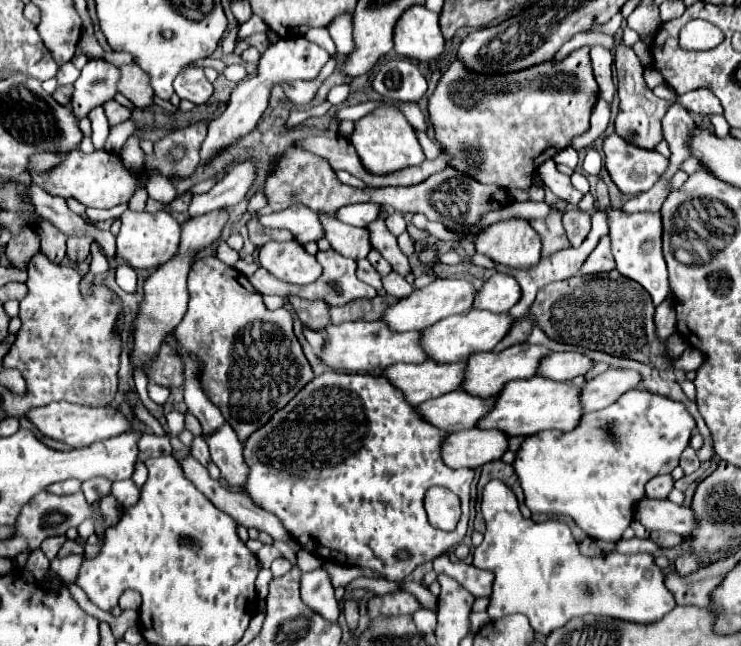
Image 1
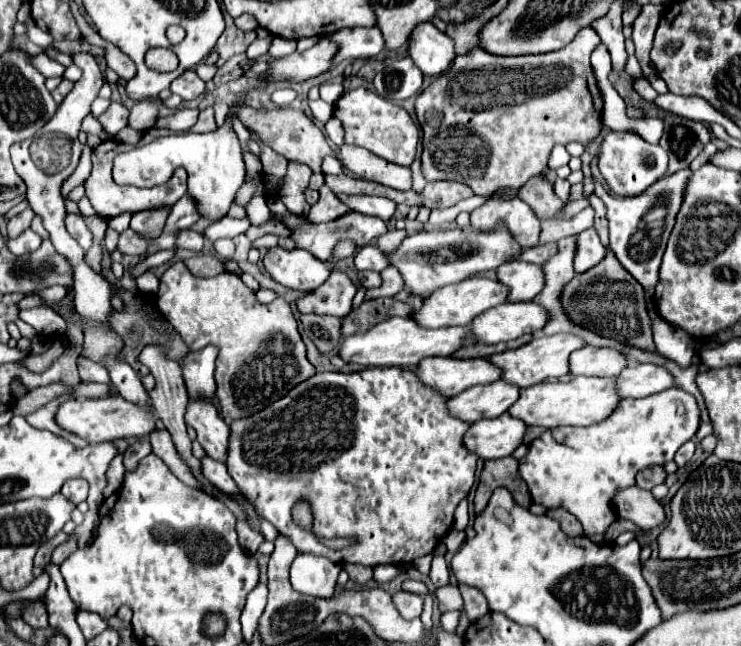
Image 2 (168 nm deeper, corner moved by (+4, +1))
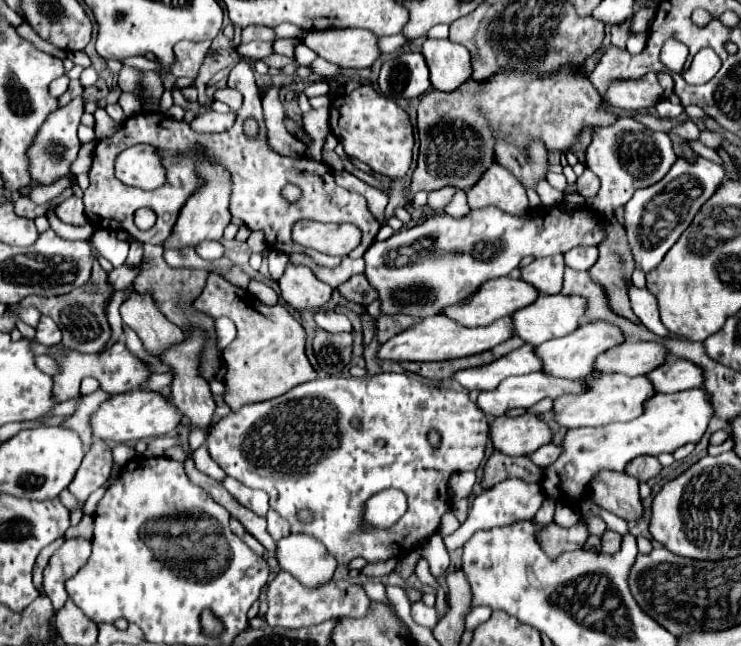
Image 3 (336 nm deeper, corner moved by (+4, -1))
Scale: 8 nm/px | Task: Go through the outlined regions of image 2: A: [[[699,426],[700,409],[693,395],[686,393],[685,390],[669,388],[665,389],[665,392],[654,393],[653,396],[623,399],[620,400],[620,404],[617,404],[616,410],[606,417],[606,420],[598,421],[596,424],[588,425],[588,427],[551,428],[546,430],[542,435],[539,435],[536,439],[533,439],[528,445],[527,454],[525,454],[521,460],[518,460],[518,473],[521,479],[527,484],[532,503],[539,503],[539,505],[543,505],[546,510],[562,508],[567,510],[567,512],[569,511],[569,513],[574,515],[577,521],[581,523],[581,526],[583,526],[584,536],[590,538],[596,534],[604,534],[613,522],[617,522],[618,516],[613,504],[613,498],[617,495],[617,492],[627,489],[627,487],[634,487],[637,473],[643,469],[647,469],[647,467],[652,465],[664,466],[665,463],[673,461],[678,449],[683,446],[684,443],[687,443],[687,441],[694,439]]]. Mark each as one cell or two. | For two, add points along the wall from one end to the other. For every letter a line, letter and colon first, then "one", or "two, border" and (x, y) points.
A: one

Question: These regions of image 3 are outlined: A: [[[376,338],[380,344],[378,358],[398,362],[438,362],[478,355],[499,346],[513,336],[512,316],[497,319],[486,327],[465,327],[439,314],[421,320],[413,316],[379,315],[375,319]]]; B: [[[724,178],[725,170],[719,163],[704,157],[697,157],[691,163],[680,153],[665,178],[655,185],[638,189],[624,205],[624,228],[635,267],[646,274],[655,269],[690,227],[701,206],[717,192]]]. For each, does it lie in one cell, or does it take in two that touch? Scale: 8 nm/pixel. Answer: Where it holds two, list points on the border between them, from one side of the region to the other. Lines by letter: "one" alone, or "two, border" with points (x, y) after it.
A: two, border (418, 321), (399, 333), (380, 344)
B: one

